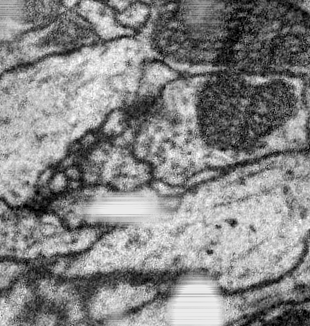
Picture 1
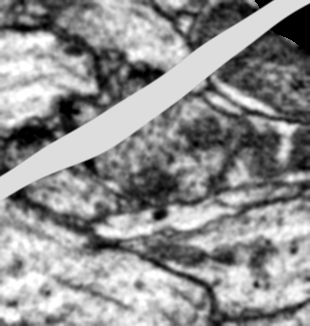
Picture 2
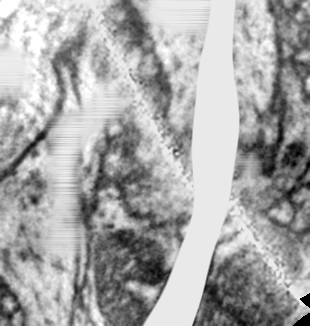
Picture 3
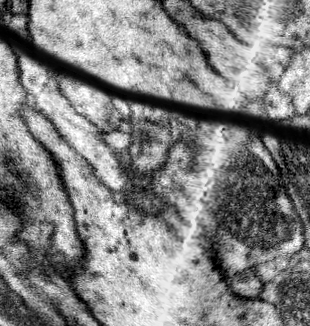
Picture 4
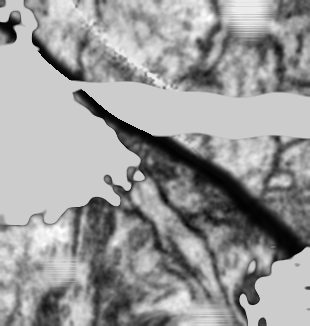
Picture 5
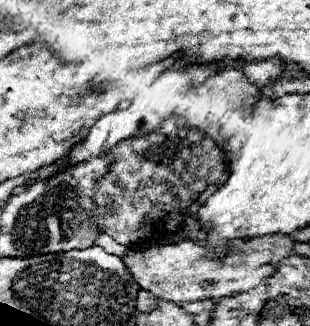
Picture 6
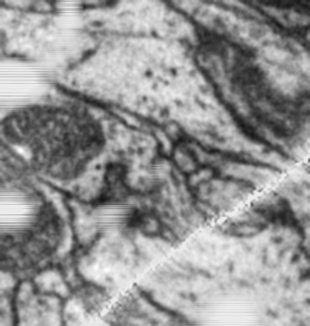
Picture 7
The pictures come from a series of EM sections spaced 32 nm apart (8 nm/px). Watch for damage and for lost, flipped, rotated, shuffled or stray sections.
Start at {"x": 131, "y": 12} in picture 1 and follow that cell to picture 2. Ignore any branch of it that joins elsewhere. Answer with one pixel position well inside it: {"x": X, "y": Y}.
{"x": 184, "y": 22}

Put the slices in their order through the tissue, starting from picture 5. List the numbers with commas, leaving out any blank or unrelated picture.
5, 2, 6, 3, 4, 7, 1

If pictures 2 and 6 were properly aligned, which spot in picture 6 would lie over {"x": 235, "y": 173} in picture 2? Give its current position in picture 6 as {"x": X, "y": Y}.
{"x": 82, "y": 183}

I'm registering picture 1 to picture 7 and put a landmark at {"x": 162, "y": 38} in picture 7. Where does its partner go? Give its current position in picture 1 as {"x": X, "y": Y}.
{"x": 246, "y": 254}

